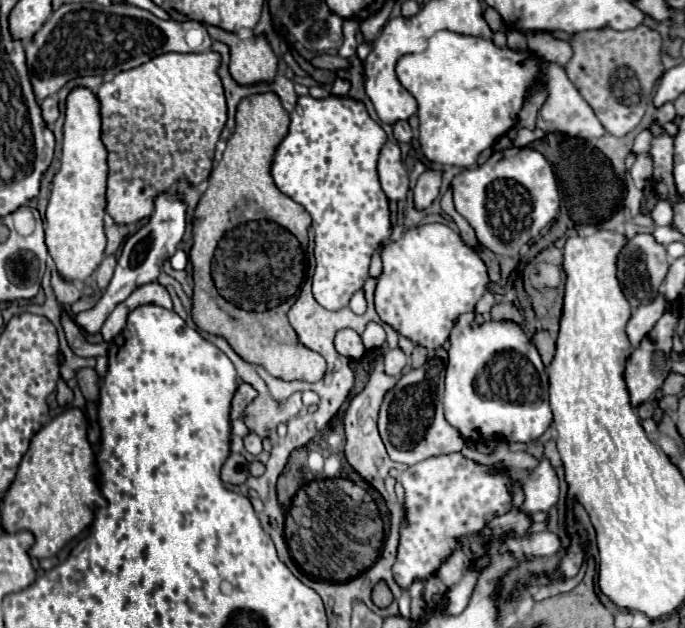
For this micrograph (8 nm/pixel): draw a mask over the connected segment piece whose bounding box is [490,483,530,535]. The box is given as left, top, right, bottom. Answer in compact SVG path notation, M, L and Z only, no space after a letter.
M518 483L512 485L512 493L514 493L514 507L510 513L498 517L498 519L492 519L490 521L490 527L494 529L494 535L500 535L500 533L506 533L510 529L516 531L516 535L526 535L526 529L530 527L530 519L524 511L520 511L520 503L522 503L522 491L518 487Z

